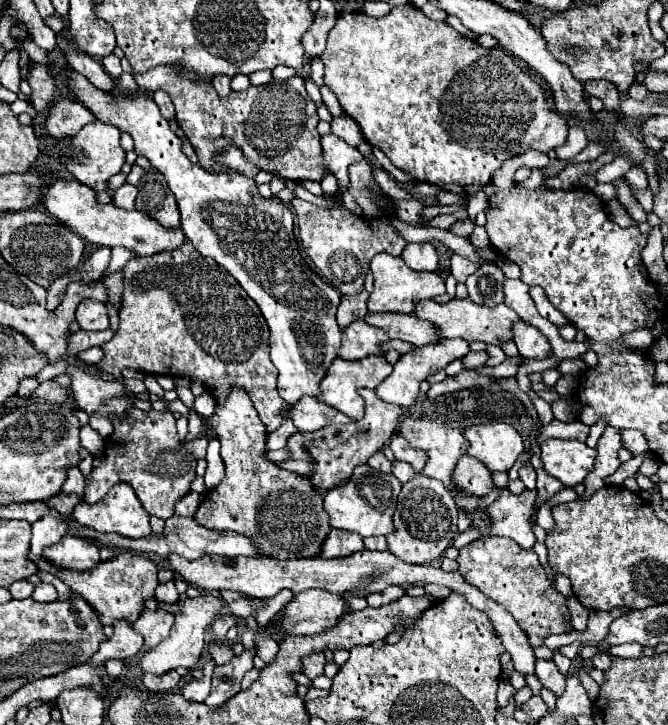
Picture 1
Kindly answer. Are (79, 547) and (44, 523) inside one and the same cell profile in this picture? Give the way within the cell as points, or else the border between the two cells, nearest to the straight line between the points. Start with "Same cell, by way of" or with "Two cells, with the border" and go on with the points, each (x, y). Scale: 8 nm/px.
Two cells, with the border (42, 555), (43, 550), (47, 546), (57, 544), (68, 533)

